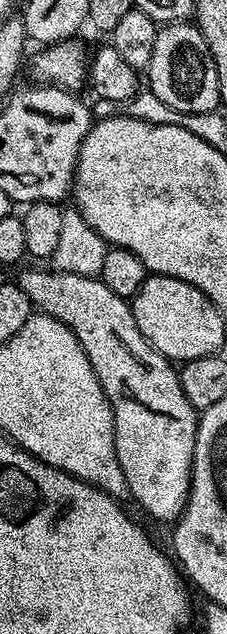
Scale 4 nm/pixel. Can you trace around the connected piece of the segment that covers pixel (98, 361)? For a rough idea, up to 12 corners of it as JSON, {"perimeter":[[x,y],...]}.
{"perimeter":[[31,268],[115,419],[127,492],[178,520],[197,409],[105,282]]}

